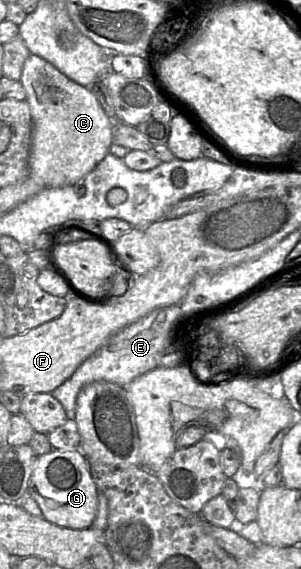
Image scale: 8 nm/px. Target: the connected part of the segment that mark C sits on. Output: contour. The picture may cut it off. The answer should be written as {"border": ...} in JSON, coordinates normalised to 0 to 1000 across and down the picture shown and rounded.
{"border":[[[100,95],[63,141],[83,160],[110,214],[96,272],[96,309],[153,330],[246,325],[362,269],[375,218],[319,169],[156,105]]]}

